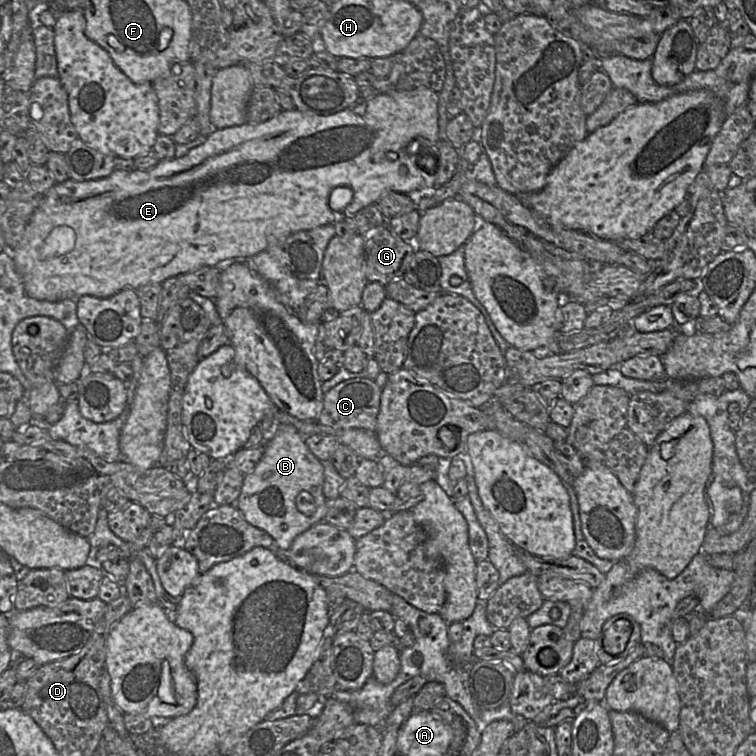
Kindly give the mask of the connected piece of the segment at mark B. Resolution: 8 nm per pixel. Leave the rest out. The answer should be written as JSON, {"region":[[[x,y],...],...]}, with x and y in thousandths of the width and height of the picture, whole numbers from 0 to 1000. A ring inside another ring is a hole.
{"region":[[[365,561],[361,575],[351,583],[349,601],[335,623],[324,628],[311,669],[332,694],[352,702],[370,728],[381,729],[392,709],[429,688],[433,677],[427,652],[429,618],[406,591],[402,578],[382,561]]]}

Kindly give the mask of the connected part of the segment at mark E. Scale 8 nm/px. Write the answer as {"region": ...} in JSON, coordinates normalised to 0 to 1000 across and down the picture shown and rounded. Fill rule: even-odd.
{"region":[[[554,115],[546,119],[501,123],[492,130],[476,130],[466,140],[437,152],[421,152],[411,148],[401,148],[394,144],[372,146],[358,157],[345,163],[324,161],[320,165],[283,172],[272,187],[251,198],[245,206],[212,213],[204,222],[193,226],[151,225],[144,233],[116,239],[99,239],[90,237],[83,242],[73,243],[56,262],[53,272],[45,280],[32,312],[20,331],[12,331],[21,354],[28,362],[34,389],[49,397],[75,399],[86,396],[102,397],[110,390],[120,390],[130,394],[143,394],[165,381],[184,382],[198,374],[216,374],[220,369],[261,357],[269,352],[284,352],[296,356],[312,344],[325,345],[340,335],[351,331],[354,324],[382,310],[411,304],[433,296],[442,296],[447,291],[448,282],[468,286],[479,275],[499,270],[499,266],[509,253],[522,253],[537,258],[554,258],[561,255],[561,241],[557,234],[550,205],[538,200],[545,188],[562,187],[575,192],[582,185],[579,165],[579,135],[581,124],[565,115]],[[462,249],[466,261],[452,278],[440,279],[435,272],[438,255]],[[90,299],[99,307],[99,324],[87,336],[74,337],[69,341],[57,341],[54,329],[62,313],[74,300]]]}

